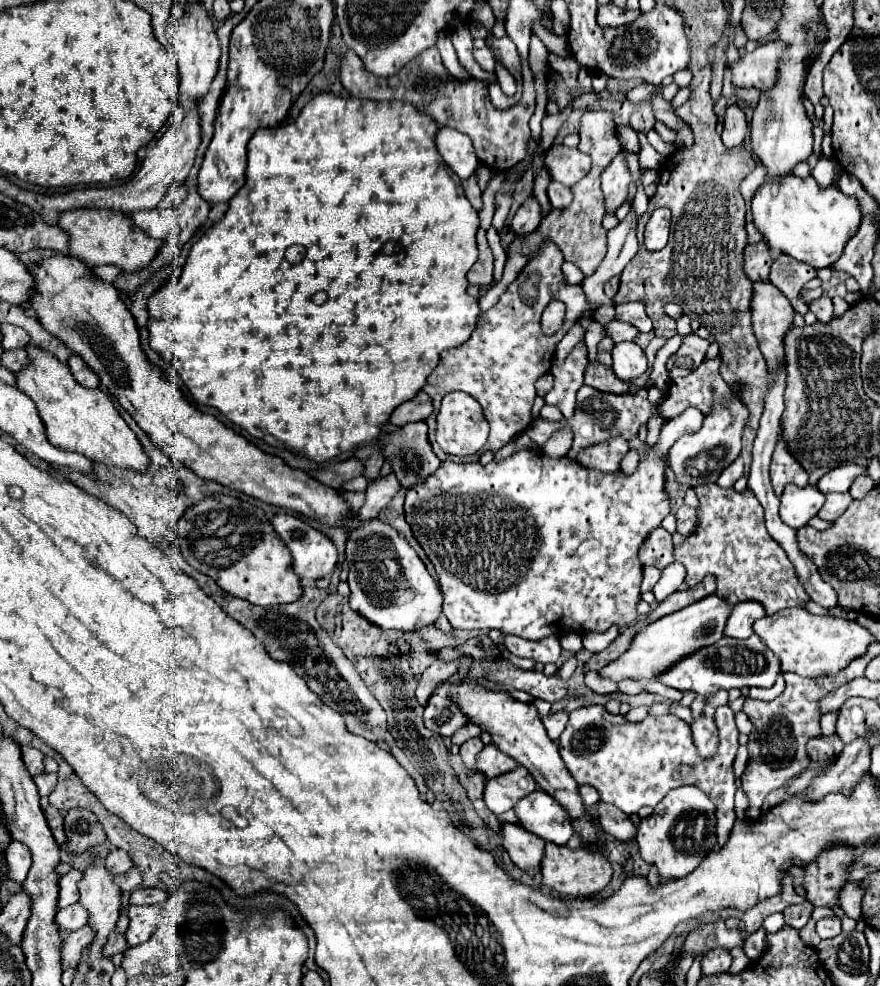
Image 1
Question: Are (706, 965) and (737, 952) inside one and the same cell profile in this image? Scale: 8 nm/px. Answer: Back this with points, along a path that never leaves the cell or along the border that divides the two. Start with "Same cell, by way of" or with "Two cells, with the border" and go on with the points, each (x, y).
Two cells, with the border (728, 973), (728, 970), (732, 966), (733, 962), (730, 950)

